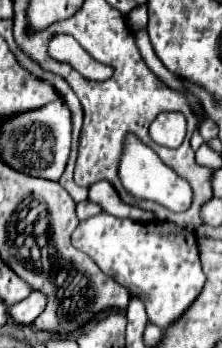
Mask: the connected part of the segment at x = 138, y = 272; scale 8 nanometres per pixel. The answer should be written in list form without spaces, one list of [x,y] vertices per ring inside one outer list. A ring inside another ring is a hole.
[[[101,211],[77,225],[73,231],[73,245],[87,253],[105,275],[111,275],[119,285],[125,285],[131,297],[139,297],[147,309],[149,321],[161,329],[181,317],[205,285],[197,235],[175,223],[137,223]]]

